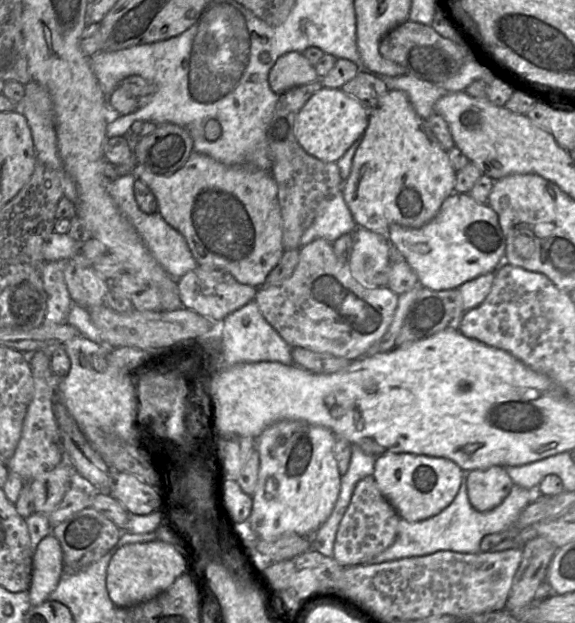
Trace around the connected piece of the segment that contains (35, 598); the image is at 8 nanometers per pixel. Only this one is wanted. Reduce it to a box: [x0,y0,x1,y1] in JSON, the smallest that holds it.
[27,534,64,607]

